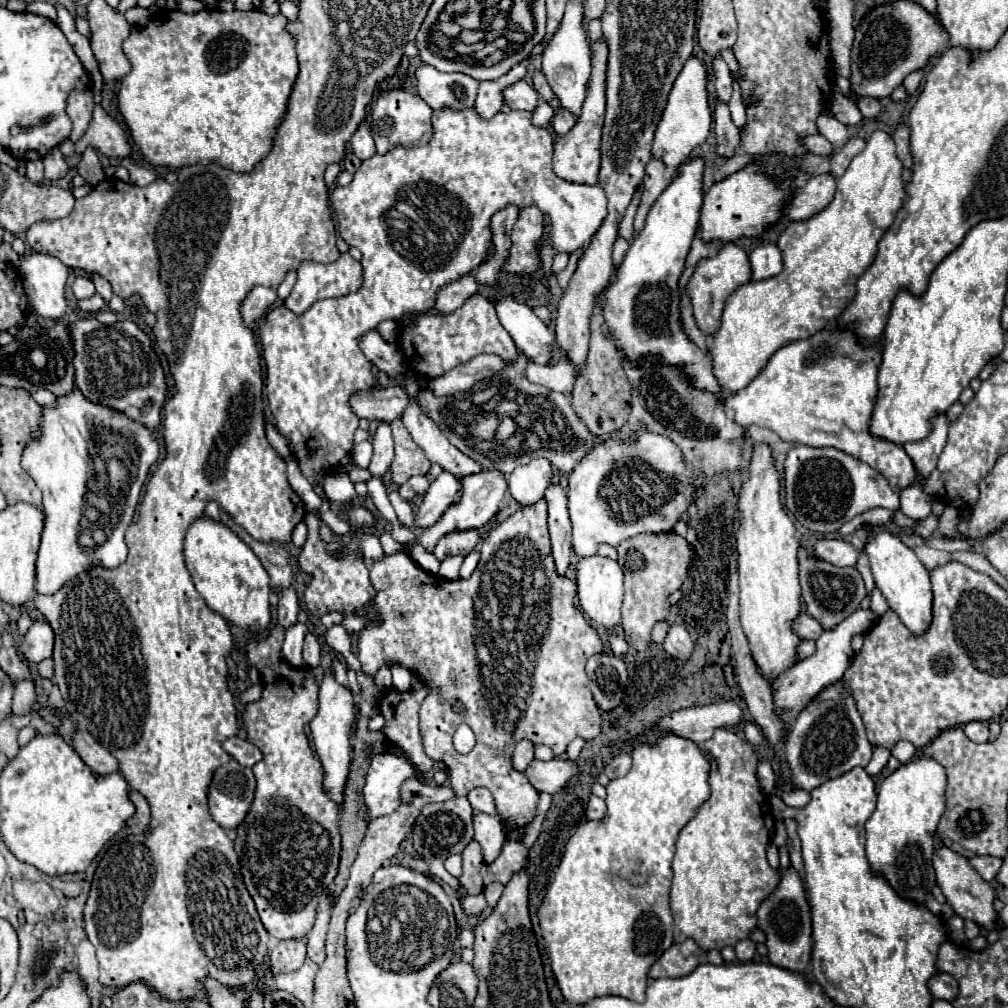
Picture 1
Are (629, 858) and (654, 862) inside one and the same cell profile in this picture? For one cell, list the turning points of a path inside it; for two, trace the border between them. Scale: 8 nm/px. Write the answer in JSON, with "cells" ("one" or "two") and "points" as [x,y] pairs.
{"cells":"one","points":[[644,854]]}

